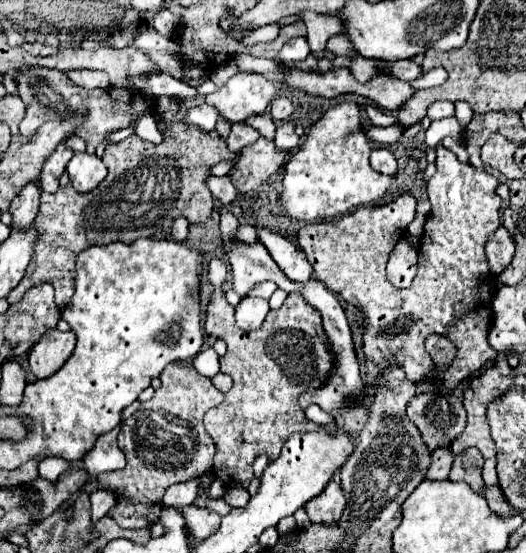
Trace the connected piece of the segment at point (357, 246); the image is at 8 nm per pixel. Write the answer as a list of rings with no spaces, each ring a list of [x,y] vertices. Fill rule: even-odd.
[[[437,145],[435,151],[437,173],[427,187],[433,209],[423,227],[419,269],[409,289],[391,287],[386,265],[391,247],[407,233],[413,221],[417,201],[411,193],[403,193],[387,205],[359,207],[339,221],[309,223],[297,231],[297,243],[315,271],[315,279],[361,309],[365,317],[363,355],[367,379],[361,399],[373,395],[377,387],[387,385],[385,371],[391,367],[401,367],[413,383],[427,381],[439,389],[455,389],[465,377],[497,357],[497,351],[487,341],[493,327],[493,287],[483,247],[487,237],[501,225],[501,197],[495,193],[499,179],[485,169],[479,171],[471,163],[461,163],[443,145]],[[433,333],[451,339],[457,349],[447,369],[439,369],[425,351],[425,339]]]

